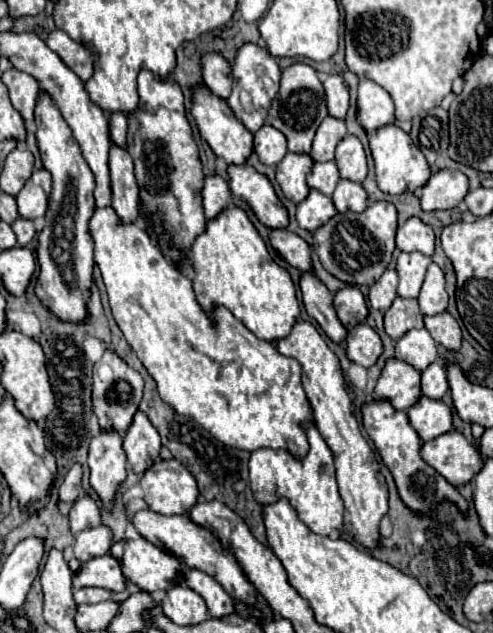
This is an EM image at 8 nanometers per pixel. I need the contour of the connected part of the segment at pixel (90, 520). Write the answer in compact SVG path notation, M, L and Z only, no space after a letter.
M85 496L73 504L69 518L71 518L71 532L79 534L81 530L87 530L87 528L101 524L101 510L95 500Z

